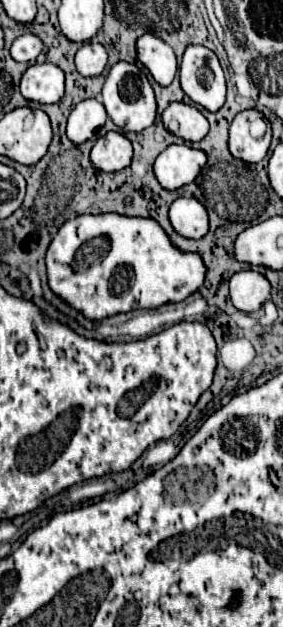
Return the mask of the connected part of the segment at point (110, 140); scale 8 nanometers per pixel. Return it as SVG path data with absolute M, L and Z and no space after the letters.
M108 132L94 144L90 162L102 172L120 172L132 160L132 144L120 132Z

